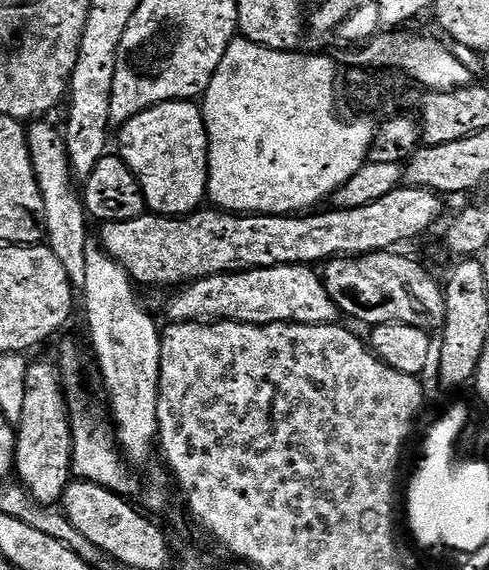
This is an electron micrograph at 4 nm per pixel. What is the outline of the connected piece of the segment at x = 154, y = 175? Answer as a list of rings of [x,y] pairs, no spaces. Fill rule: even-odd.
[[[193,100],[165,101],[150,109],[140,111],[132,119],[120,126],[116,133],[117,152],[122,162],[136,175],[140,187],[144,191],[147,210],[159,217],[187,217],[189,213],[197,213],[203,208],[208,194],[206,184],[210,178],[208,171],[208,153],[210,140],[206,134],[206,120],[202,118],[202,110]]]

